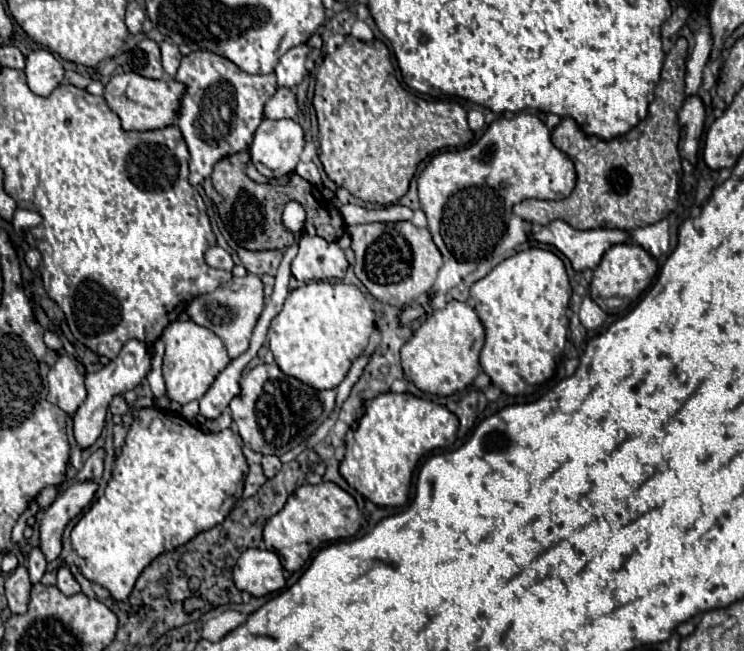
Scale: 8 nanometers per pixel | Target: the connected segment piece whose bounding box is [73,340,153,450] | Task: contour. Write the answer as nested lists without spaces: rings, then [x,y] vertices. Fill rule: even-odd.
[[[129,340],[121,348],[121,352],[119,352],[119,356],[115,360],[111,360],[107,366],[103,366],[97,372],[87,372],[85,374],[87,398],[85,398],[85,402],[79,406],[79,410],[73,416],[73,436],[75,436],[75,442],[77,442],[77,446],[81,450],[93,446],[97,442],[97,438],[101,436],[101,430],[103,430],[103,424],[105,424],[107,406],[109,406],[111,398],[135,388],[145,378],[145,374],[151,370],[151,354],[153,354],[151,346],[147,346],[147,344],[139,342],[139,340]],[[123,358],[131,358],[131,366],[127,366],[123,362]]]

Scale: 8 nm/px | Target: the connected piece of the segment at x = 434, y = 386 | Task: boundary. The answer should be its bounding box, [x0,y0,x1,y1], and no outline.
[401,300,485,396]

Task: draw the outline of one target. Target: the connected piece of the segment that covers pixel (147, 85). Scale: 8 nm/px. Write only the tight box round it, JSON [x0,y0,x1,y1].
[105,72,185,130]

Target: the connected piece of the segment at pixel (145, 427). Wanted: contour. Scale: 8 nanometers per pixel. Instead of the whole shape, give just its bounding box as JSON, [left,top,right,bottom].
[71,408,249,600]

